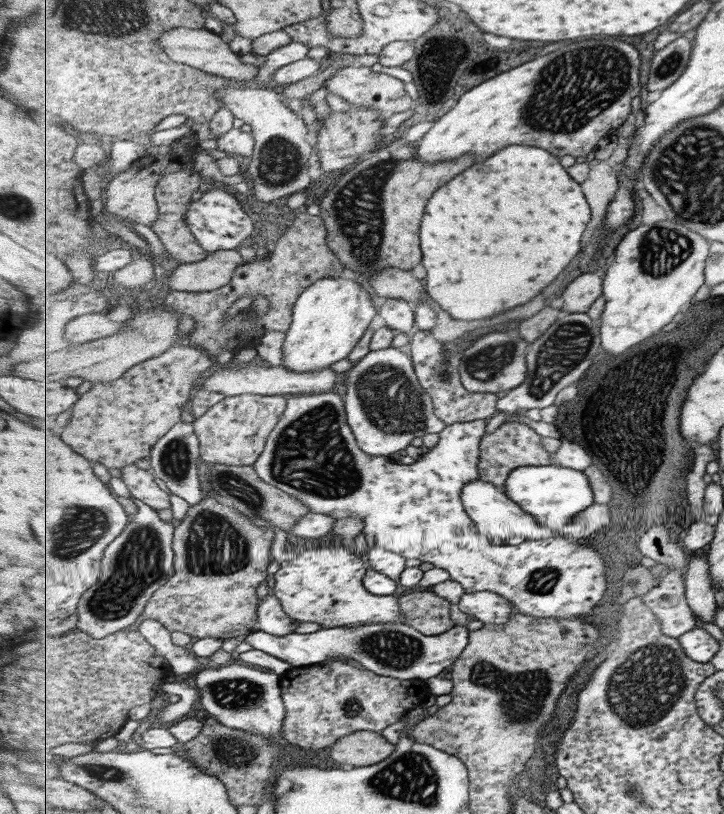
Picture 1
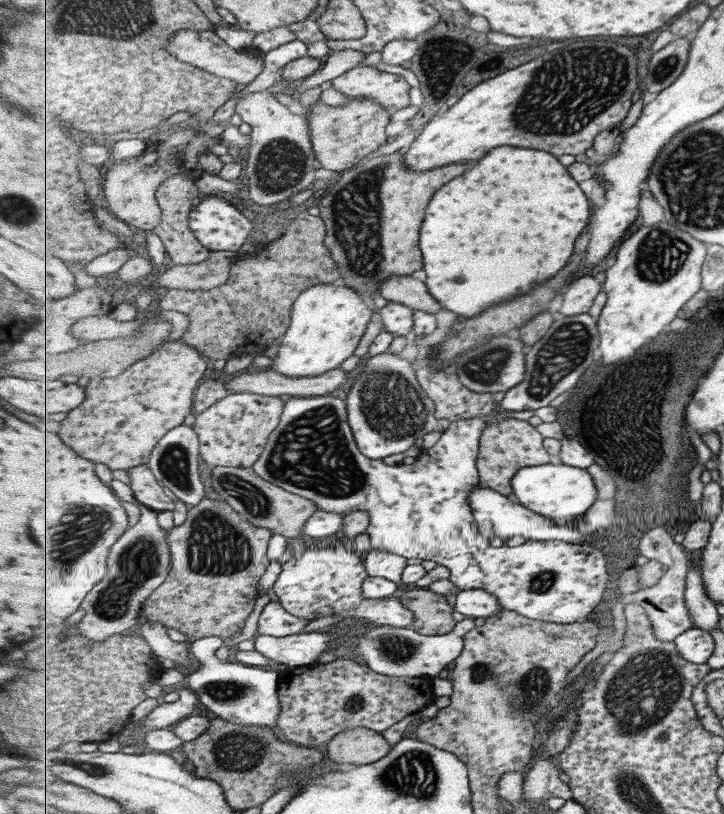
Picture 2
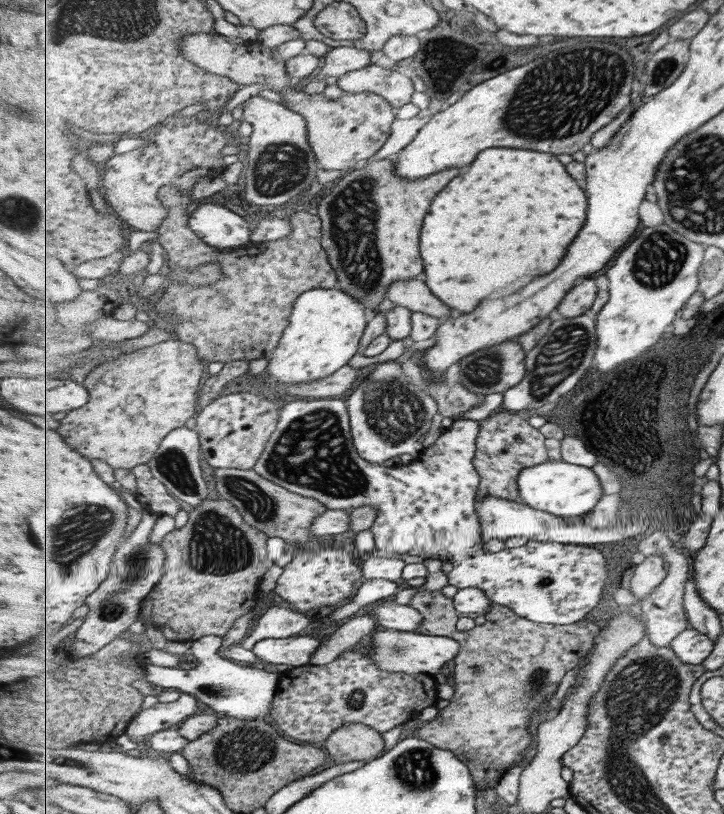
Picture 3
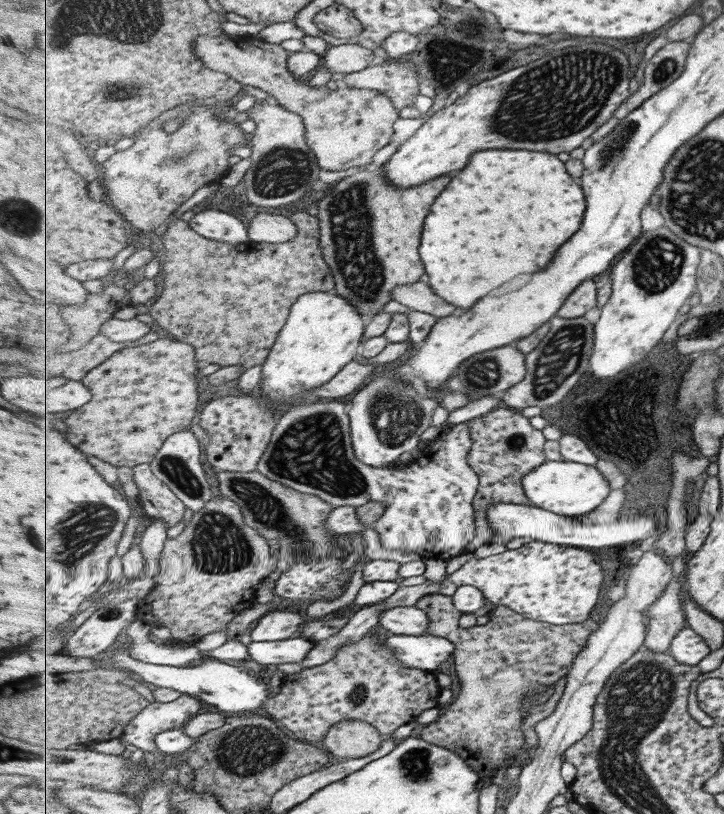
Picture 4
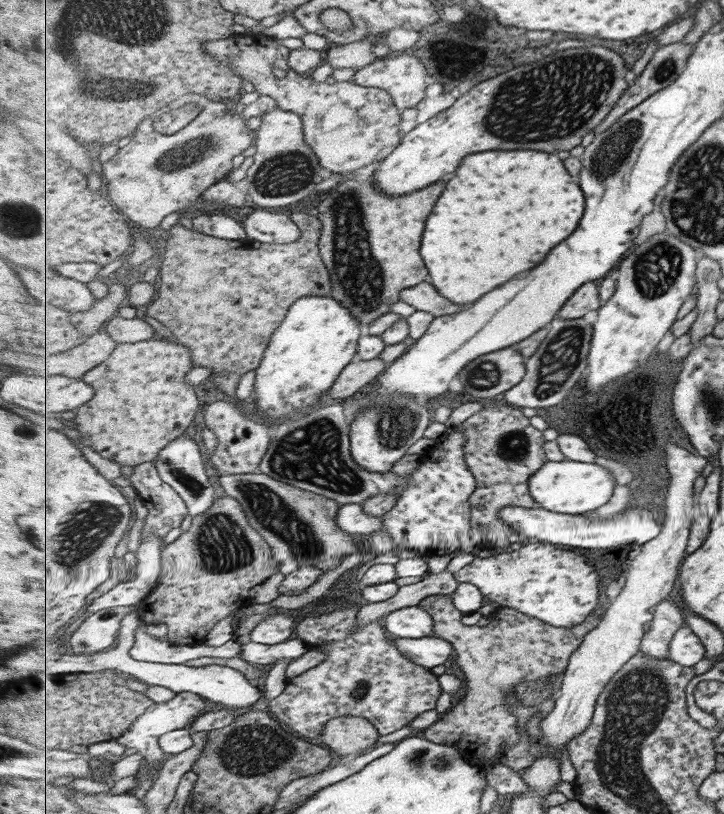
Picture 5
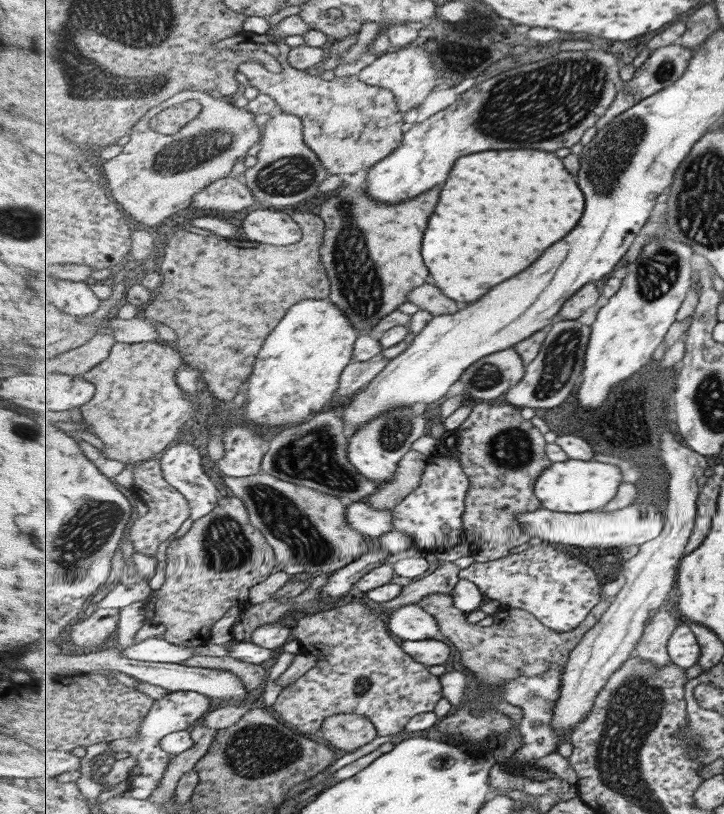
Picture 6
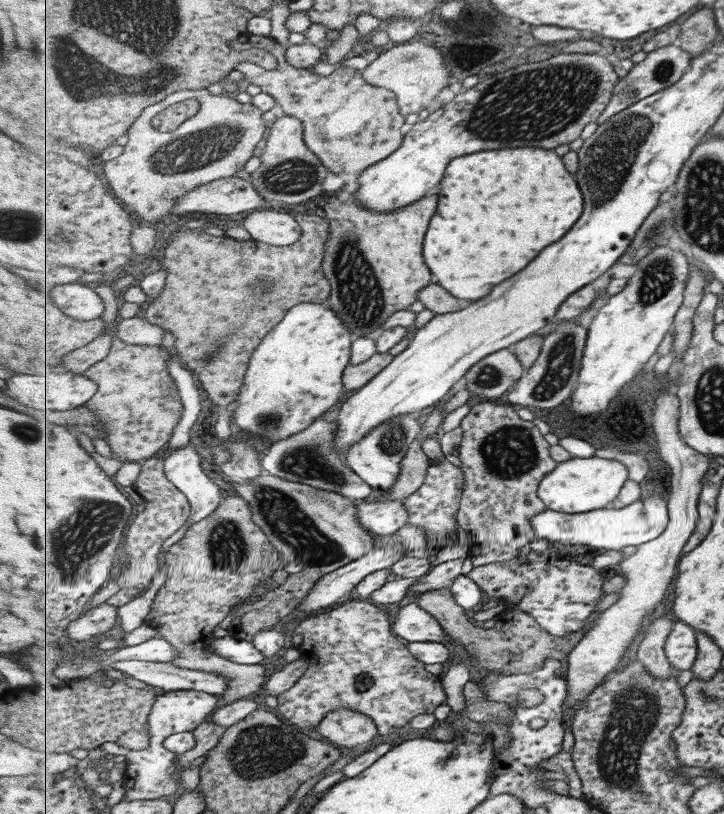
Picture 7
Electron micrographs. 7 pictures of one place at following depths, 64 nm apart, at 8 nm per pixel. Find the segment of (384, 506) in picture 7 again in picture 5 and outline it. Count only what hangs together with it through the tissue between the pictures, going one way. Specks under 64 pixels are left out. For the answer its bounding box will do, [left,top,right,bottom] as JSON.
[337,503,383,536]

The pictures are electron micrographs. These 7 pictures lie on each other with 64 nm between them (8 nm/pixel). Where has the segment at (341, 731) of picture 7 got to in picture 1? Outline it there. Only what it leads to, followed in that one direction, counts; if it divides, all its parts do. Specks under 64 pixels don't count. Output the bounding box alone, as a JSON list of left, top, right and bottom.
[330,730,396,768]

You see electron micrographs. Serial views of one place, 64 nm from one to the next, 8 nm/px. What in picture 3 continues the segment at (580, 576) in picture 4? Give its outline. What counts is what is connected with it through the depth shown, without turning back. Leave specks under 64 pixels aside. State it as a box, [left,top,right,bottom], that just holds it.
[255,398,609,625]

